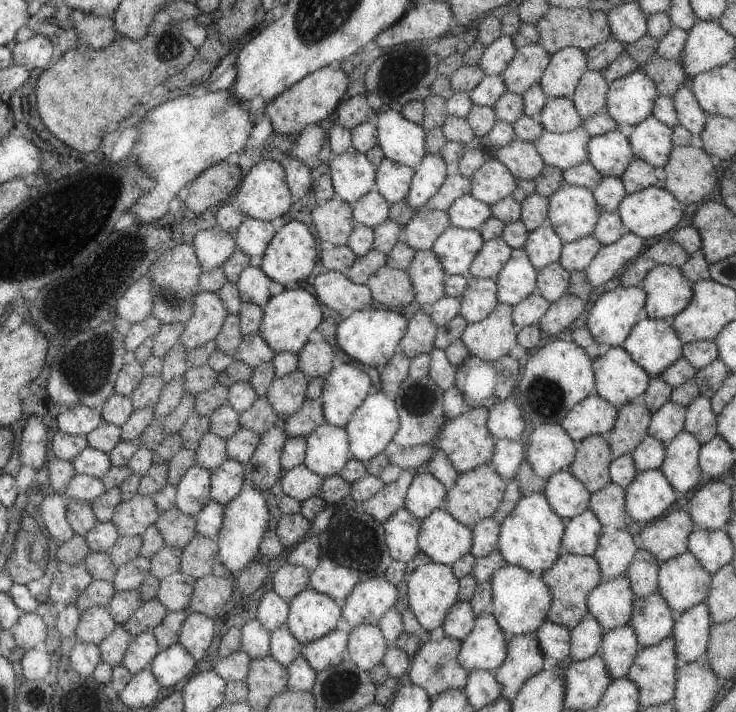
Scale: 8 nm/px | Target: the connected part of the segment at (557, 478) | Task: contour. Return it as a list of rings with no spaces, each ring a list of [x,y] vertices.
[[[565,469],[546,479],[541,493],[551,512],[558,518],[571,519],[587,509],[590,493]]]

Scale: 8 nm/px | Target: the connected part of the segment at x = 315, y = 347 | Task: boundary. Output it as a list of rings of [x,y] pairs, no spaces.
[[[325,340],[321,342],[307,342],[299,355],[298,372],[309,380],[319,376],[325,377],[332,368],[334,352],[331,345]]]

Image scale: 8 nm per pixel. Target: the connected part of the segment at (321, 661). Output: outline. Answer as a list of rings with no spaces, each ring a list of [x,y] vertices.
[[[337,629],[331,630],[325,636],[303,645],[300,653],[301,658],[315,673],[333,667],[344,658],[347,638],[347,632]]]

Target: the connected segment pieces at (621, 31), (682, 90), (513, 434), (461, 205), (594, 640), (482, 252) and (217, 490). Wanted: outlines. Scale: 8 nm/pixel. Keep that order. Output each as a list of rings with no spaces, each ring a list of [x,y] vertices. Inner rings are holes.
[[[636,1],[620,3],[607,14],[610,38],[624,46],[646,35],[646,17]]]
[[[682,85],[670,100],[672,101],[676,122],[685,128],[691,136],[697,136],[703,131],[708,115],[699,108],[687,85]]]
[[[497,400],[487,409],[487,431],[497,439],[518,440],[525,428],[521,410],[511,400]]]
[[[465,194],[446,211],[450,226],[461,229],[477,229],[490,217],[490,206]]]
[[[585,616],[579,624],[569,630],[569,651],[567,661],[581,661],[597,653],[605,631],[599,624]]]
[[[500,237],[485,241],[467,268],[466,275],[477,279],[487,278],[495,281],[495,276],[503,268],[503,264],[507,263],[511,252],[512,249]]]
[[[232,459],[223,460],[217,468],[210,471],[210,500],[225,507],[227,502],[235,499],[244,485],[244,465]]]

